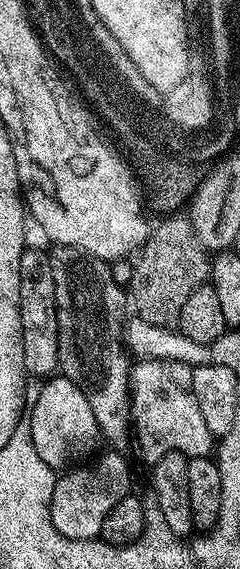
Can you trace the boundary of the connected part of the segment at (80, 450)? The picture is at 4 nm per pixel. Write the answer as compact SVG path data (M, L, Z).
M55 374L43 384L46 385L39 390L35 400L33 397L28 408L32 446L36 446L36 454L40 454L40 458L44 458L44 462L48 462L52 469L66 470L71 466L81 465L95 455L94 447L100 444L100 433L96 418L92 415L92 406L88 406L84 390L80 390L80 386L76 386L76 382L72 382L67 376Z

